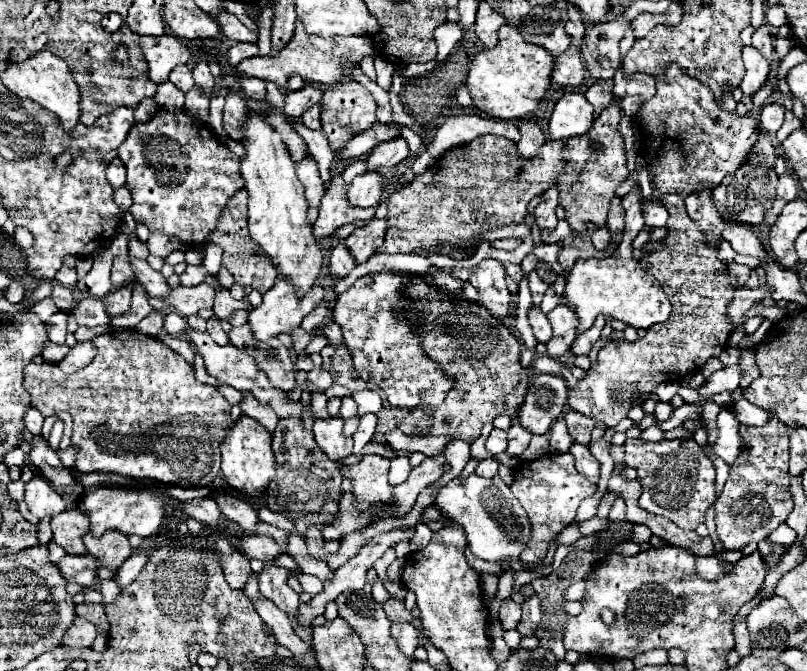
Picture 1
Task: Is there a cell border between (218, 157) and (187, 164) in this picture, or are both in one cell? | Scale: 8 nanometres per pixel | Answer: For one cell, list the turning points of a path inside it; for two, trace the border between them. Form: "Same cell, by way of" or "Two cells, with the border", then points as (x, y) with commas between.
Same cell, by way of (203, 162)

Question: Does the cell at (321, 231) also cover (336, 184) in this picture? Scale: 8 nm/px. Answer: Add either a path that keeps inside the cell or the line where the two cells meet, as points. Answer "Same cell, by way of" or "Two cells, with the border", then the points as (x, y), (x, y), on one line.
Same cell, by way of (322, 231)

